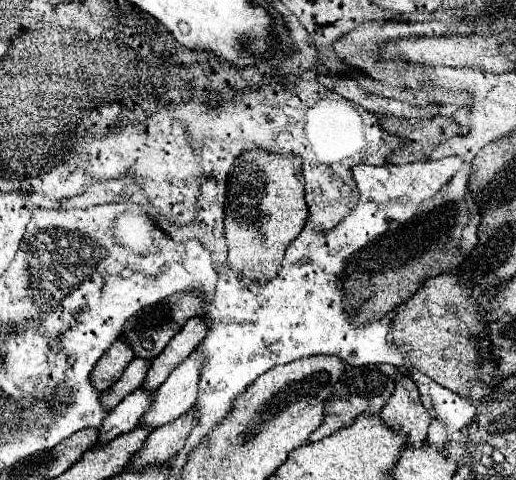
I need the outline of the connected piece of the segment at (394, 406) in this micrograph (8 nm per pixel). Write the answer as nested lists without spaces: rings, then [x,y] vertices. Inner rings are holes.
[[[411,377],[395,379],[393,395],[379,417],[397,431],[403,431],[409,439],[409,447],[411,443],[425,443],[431,415],[421,401],[417,383]]]

